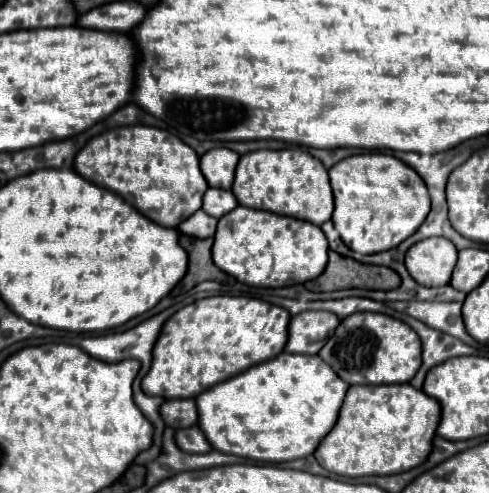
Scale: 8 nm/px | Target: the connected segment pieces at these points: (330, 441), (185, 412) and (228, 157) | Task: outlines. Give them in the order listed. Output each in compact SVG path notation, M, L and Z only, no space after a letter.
M409 383L353 385L347 391L337 425L317 447L315 459L341 477L403 473L429 457L439 419L441 407L437 399Z
M171 399L171 401L165 401L161 405L161 417L173 429L193 427L193 425L197 425L197 419L199 419L197 403L195 403L195 399Z
M217 147L207 151L201 157L201 171L209 183L209 187L219 189L231 189L235 179L235 167L237 167L239 155L231 149Z

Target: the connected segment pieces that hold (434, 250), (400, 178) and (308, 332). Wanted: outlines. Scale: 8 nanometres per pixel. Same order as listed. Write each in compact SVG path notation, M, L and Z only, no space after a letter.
M429 237L415 243L407 255L405 265L411 277L425 287L441 287L451 279L457 263L457 249L445 237Z
M351 155L329 169L329 179L335 197L331 221L343 243L357 253L381 253L397 247L421 227L431 207L425 181L393 155Z
M303 311L289 323L287 353L319 353L341 319L329 311Z

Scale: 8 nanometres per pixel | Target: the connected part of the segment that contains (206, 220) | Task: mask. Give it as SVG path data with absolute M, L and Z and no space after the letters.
M199 209L199 211L193 213L187 221L183 221L177 229L179 229L183 235L197 237L197 239L207 239L207 237L213 237L213 235L215 235L217 219Z

